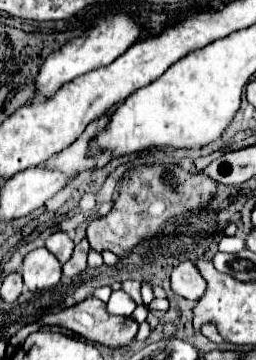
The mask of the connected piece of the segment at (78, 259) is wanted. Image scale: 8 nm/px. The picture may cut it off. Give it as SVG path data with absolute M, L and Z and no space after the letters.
M83 239L75 245L73 257L62 266L62 274L65 277L75 277L87 269L87 253L89 253L89 243Z

